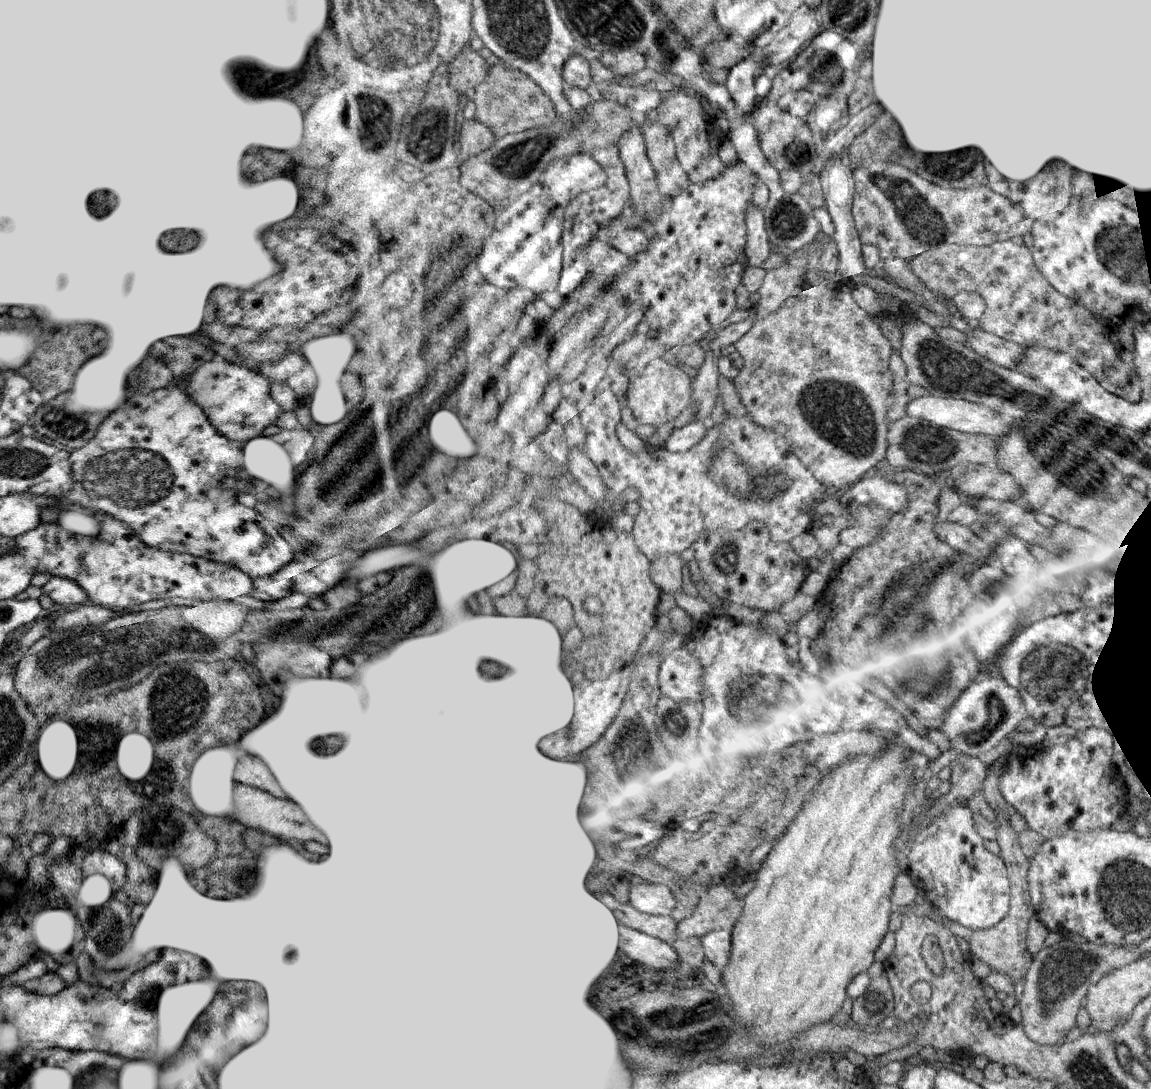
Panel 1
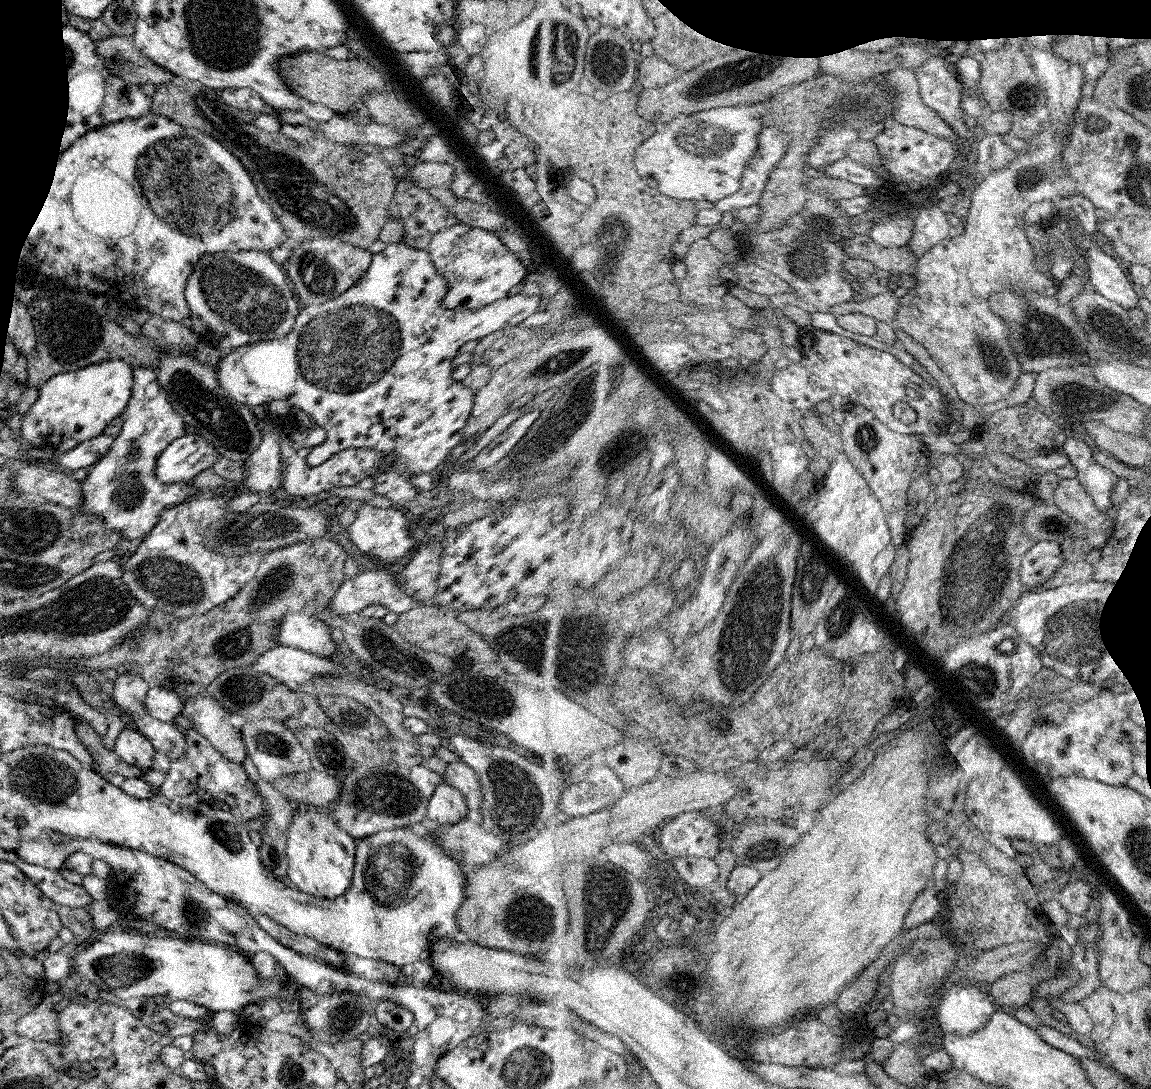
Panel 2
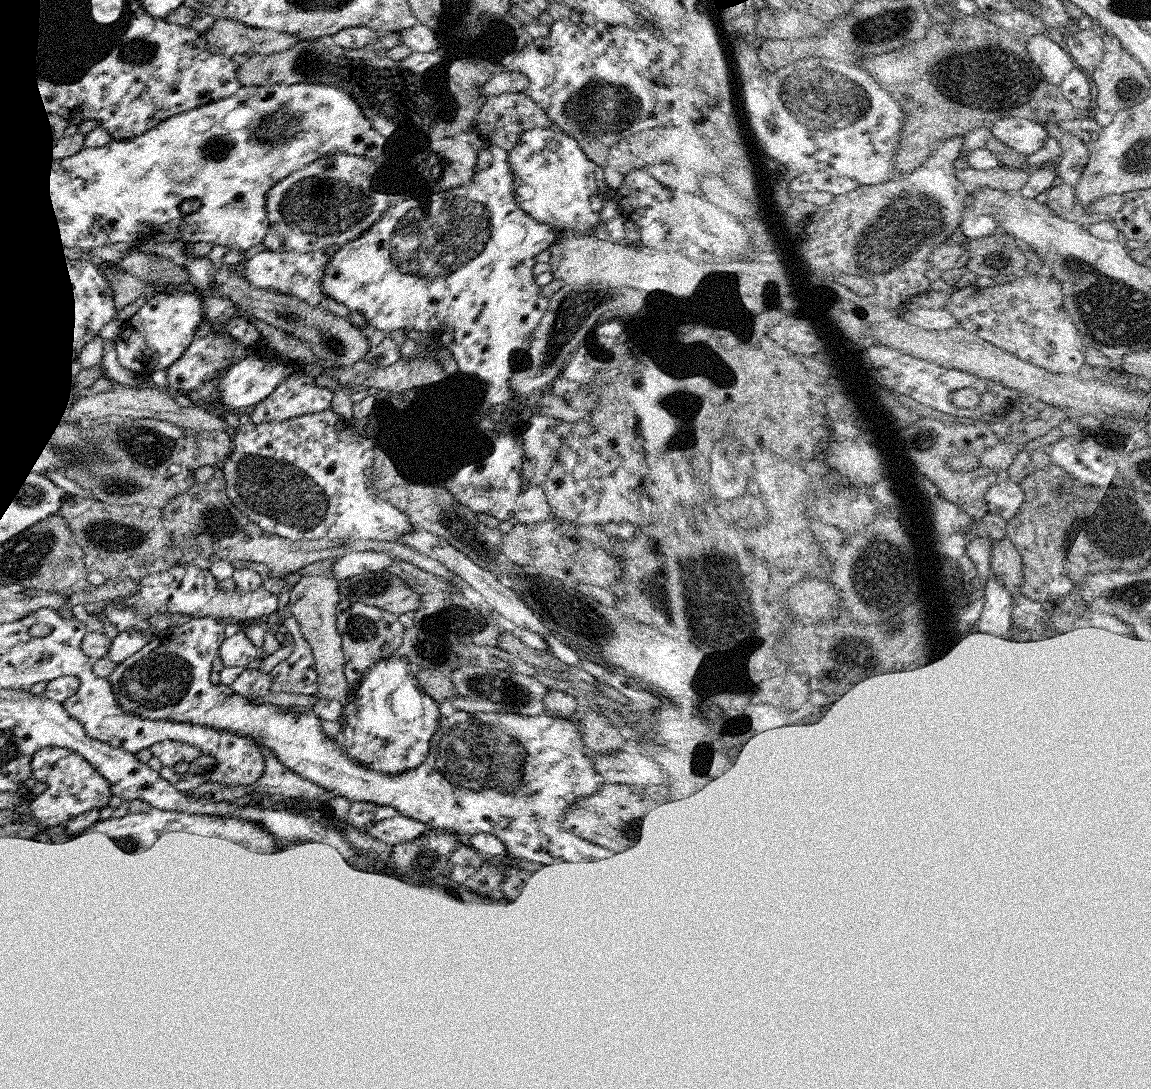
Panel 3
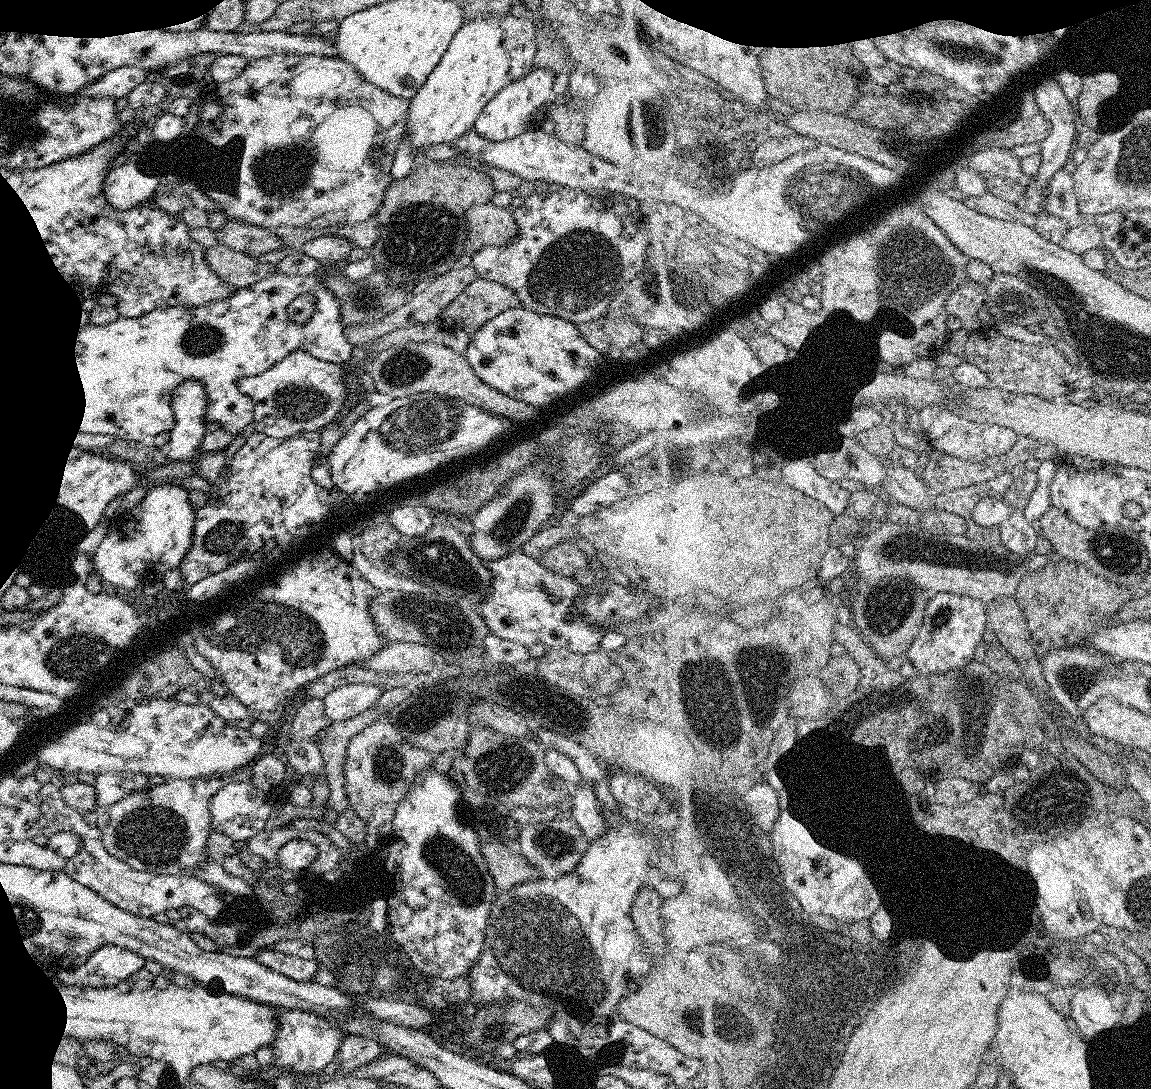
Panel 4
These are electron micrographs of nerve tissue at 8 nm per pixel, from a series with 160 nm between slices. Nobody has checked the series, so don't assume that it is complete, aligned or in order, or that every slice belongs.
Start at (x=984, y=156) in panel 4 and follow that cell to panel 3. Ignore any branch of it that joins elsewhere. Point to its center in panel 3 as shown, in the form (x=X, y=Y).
(x=1027, y=136)

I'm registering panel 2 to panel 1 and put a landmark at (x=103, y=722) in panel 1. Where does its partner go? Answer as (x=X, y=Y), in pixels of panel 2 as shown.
(x=199, y=605)

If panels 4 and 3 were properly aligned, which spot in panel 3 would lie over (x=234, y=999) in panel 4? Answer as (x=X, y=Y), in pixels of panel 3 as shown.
(x=188, y=819)

